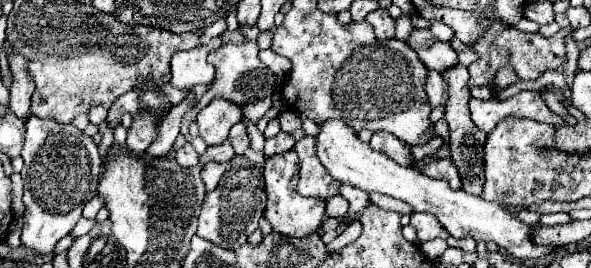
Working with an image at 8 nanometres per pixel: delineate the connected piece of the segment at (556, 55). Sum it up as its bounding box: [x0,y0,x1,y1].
[469,22,573,88]

